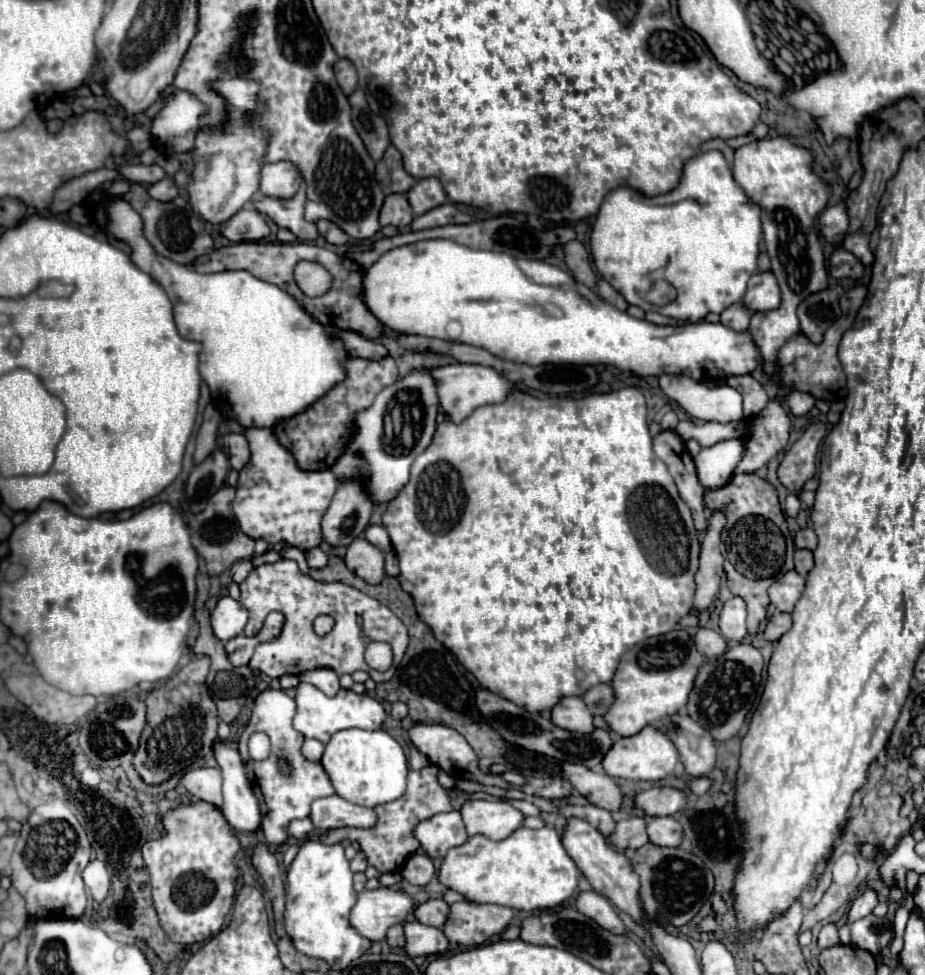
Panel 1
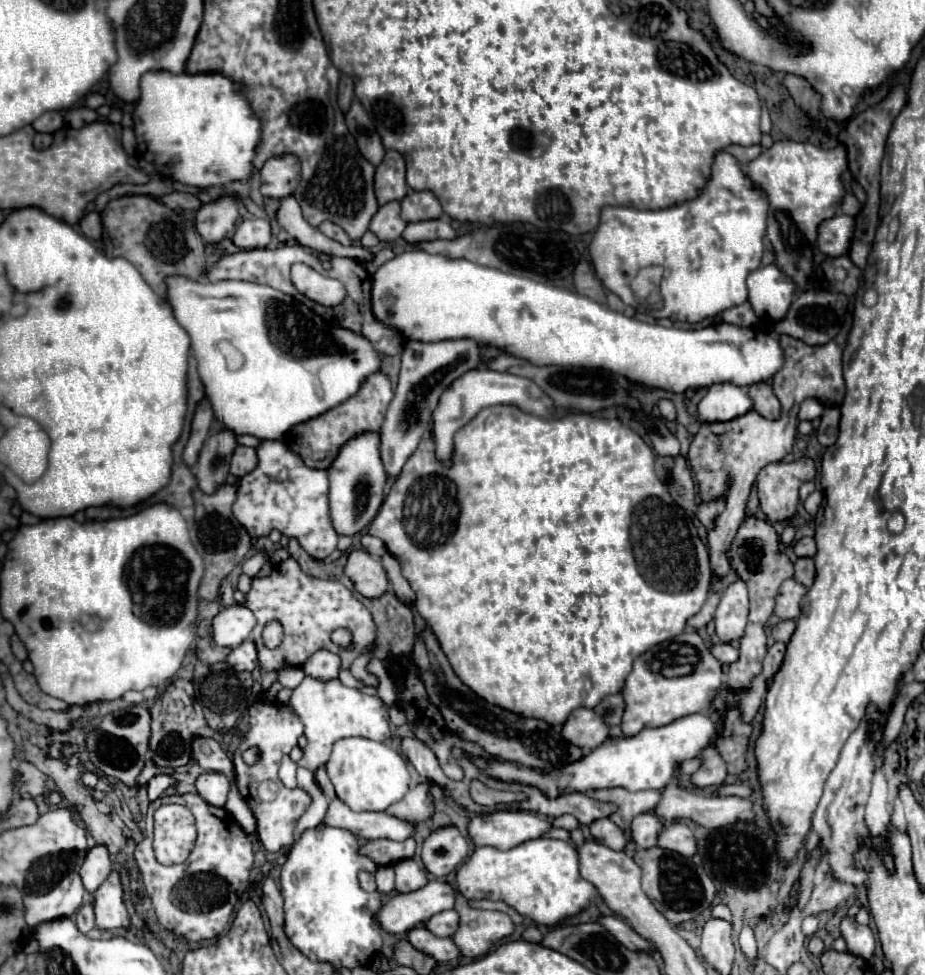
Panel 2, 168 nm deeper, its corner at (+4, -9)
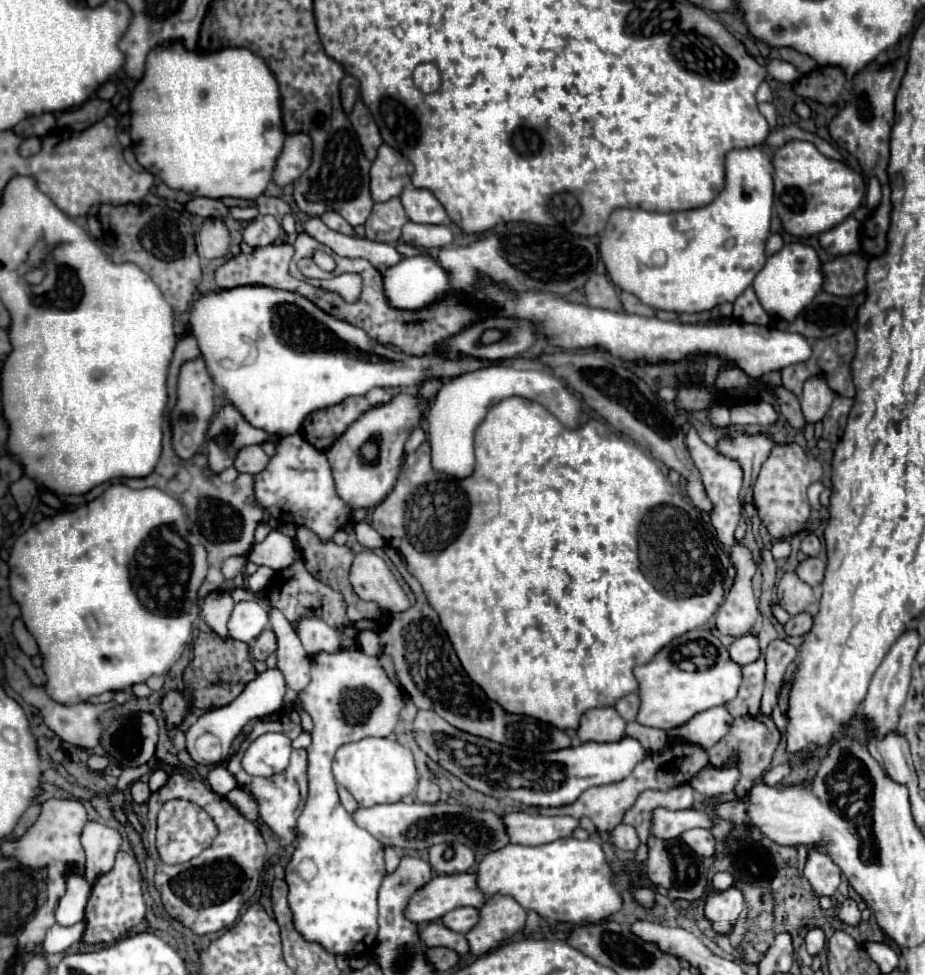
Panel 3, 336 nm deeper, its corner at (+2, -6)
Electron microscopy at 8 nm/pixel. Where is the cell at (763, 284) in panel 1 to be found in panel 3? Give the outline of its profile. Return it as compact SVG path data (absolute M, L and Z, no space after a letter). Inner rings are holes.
M789 242L779 252L767 258L765 266L753 280L753 288L761 306L771 316L791 322L799 312L803 312L813 302L813 298L821 292L823 282L825 282L825 276L821 272L821 260L817 252L809 244Z

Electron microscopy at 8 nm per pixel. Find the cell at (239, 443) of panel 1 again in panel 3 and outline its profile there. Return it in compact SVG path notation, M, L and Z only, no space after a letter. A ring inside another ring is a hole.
M245 446L241 448L241 452L237 452L235 468L237 472L257 474L267 466L267 462L269 462L269 456L263 452L261 446Z

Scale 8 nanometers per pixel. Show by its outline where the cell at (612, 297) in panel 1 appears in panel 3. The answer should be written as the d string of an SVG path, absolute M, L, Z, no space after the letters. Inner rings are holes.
M621 292L621 302L623 302L623 308L629 312L629 314L639 314L639 316L655 316L655 310L651 306L645 306L641 300L637 300L637 296L629 294L629 292Z

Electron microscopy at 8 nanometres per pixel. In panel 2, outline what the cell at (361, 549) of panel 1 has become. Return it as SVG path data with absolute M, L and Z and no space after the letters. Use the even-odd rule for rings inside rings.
M355 549L349 553L345 575L353 581L355 589L363 597L381 597L389 589L389 581L381 561L363 549Z

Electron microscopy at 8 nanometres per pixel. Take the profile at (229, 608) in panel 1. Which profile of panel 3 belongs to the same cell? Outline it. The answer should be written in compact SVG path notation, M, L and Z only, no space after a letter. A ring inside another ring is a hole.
M257 600L239 602L229 618L229 634L233 640L253 642L267 626L269 614L267 608L261 606Z

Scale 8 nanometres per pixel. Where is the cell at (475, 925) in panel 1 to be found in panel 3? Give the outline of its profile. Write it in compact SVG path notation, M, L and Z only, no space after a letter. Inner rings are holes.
M511 896L489 898L489 902L479 912L479 924L465 934L471 946L471 954L475 956L483 956L501 946L507 938L523 930L527 920L527 910Z

